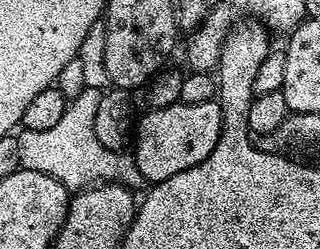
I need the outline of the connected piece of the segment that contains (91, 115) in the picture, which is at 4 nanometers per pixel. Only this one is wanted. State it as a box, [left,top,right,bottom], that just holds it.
[16,88,146,192]

